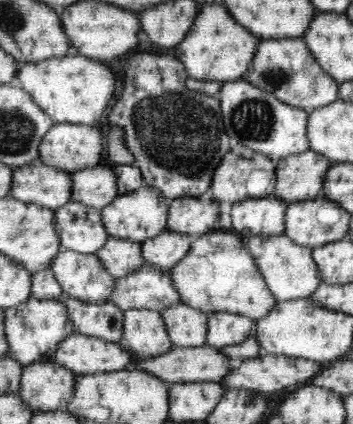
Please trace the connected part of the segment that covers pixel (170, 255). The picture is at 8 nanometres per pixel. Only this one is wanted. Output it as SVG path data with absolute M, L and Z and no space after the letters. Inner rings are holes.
M162 231L158 236L141 242L141 255L146 263L167 271L186 256L192 242L189 235Z

